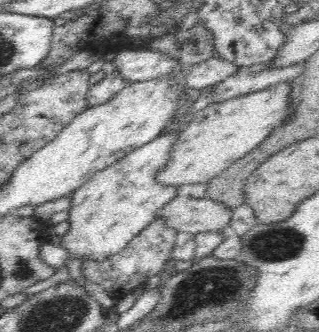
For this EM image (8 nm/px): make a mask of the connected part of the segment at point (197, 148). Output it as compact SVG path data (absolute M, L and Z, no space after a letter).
M291 82L278 83L262 91L212 103L195 113L194 119L184 126L171 147L169 160L155 175L162 185L207 183L220 175L238 158L250 153L260 141L266 139L276 125L289 114Z

